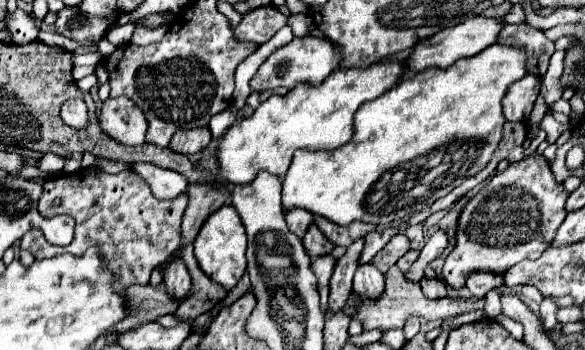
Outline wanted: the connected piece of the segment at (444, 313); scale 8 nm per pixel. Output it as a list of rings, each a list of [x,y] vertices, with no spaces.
[[[393,266],[385,274],[385,278],[387,278],[387,288],[385,288],[385,292],[383,292],[383,296],[379,300],[363,300],[363,298],[359,298],[361,304],[359,304],[357,314],[353,318],[357,318],[363,324],[363,330],[403,328],[409,316],[419,316],[419,318],[425,318],[425,320],[445,320],[445,318],[453,318],[453,316],[459,316],[459,314],[465,314],[465,312],[471,312],[471,310],[479,310],[485,304],[483,298],[479,298],[475,302],[467,300],[467,298],[427,300],[427,296],[423,296],[423,292],[421,292],[419,284],[407,280],[397,266]]]

